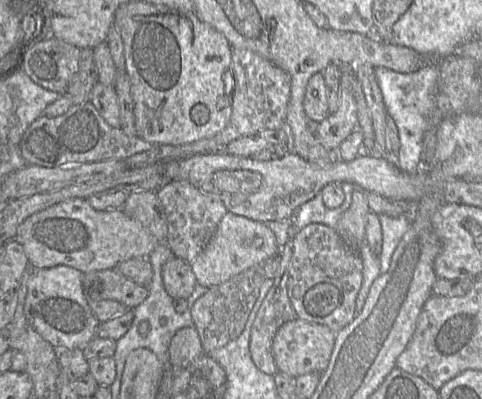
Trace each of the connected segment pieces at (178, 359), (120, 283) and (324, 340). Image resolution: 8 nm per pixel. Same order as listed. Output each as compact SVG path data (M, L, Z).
M195 327L179 329L170 341L168 354L168 366L177 367L185 367L201 357L204 352Z
M116 268L83 273L82 288L87 302L115 300L127 309L134 309L149 295L147 287L135 283Z
M295 319L284 323L272 340L272 353L278 372L297 378L308 373L323 373L335 345L335 333L325 325Z

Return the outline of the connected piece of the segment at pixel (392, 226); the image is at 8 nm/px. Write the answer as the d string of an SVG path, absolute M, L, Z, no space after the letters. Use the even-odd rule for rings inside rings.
M408 205L407 213L398 217L378 215L382 230L382 251L379 257L381 274L389 269L391 257L410 226L412 205Z

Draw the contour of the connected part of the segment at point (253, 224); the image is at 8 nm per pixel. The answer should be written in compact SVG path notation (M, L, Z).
M227 212L204 250L190 264L197 284L211 288L278 253L275 235L266 224Z

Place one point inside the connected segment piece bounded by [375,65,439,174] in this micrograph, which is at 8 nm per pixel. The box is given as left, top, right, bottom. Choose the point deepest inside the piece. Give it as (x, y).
(409, 98)

